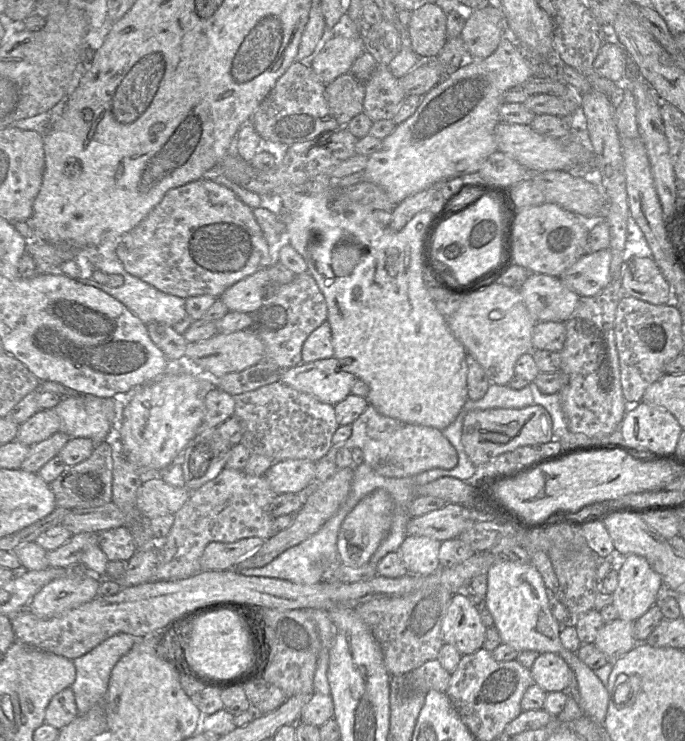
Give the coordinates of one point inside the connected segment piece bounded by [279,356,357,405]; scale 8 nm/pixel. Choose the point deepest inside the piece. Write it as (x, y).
(325, 380)

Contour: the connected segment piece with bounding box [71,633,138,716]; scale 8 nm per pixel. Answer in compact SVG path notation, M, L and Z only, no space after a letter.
M118 633L86 654L72 660L76 669L76 678L71 689L74 693L78 716L85 715L94 705L103 704L113 667L123 655L130 651L137 639L130 634Z

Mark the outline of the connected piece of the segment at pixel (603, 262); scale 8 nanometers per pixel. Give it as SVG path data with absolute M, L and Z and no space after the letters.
M607 249L584 254L559 275L561 282L580 297L594 296L611 280L611 252Z

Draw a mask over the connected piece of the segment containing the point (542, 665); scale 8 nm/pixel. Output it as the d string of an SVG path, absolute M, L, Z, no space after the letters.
M542 653L530 668L535 684L545 692L566 691L572 681L572 670L565 660L555 653Z

